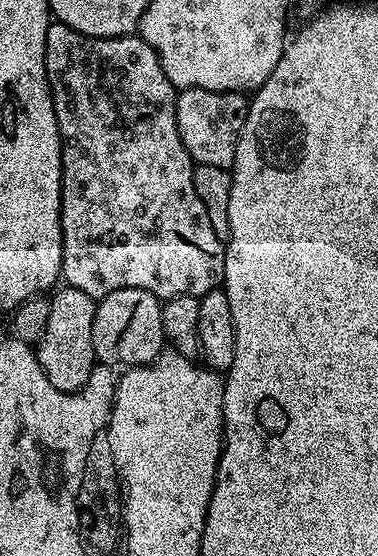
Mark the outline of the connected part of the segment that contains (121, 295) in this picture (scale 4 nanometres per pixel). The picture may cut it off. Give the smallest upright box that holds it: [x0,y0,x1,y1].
[91,287,166,369]

